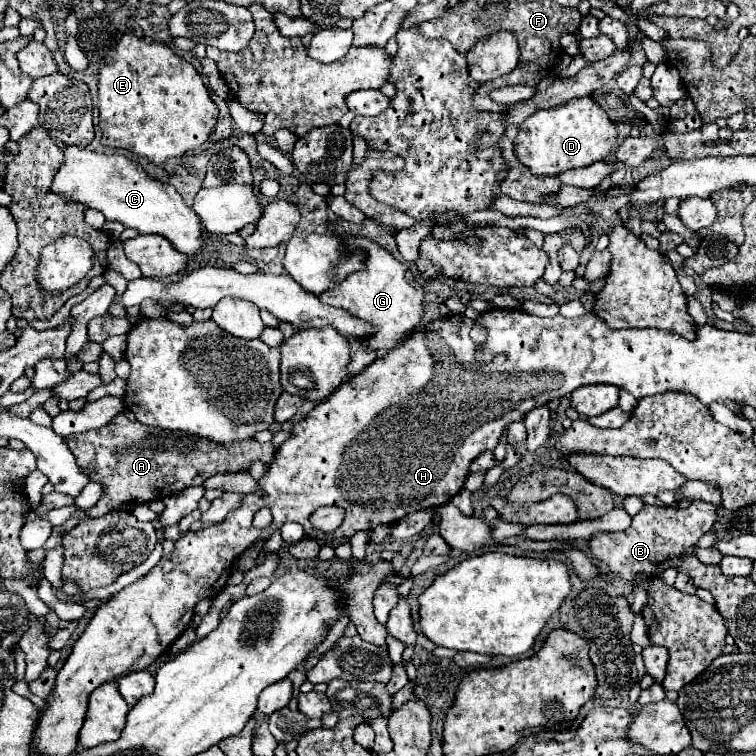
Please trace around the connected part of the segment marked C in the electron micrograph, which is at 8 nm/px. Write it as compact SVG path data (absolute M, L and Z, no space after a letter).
M66 147L64 157L66 161L50 187L52 193L98 209L106 219L120 221L124 227L132 227L138 233L162 235L176 251L190 257L202 251L204 239L200 217L182 201L172 185L150 179L138 161L126 159L124 155L100 155L80 147Z

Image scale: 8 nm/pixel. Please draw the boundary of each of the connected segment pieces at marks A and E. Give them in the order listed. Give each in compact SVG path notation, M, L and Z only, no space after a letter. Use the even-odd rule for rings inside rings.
M124 413L116 415L106 427L64 437L68 449L80 463L84 475L90 481L102 485L102 497L88 513L92 517L106 515L112 507L122 503L148 503L166 499L166 495L178 493L190 485L202 485L216 473L236 473L250 467L250 461L260 459L270 463L274 457L274 445L260 445L256 439L244 439L244 443L230 443L228 447L216 447L208 439L188 435L186 431L160 431L158 427L144 427L138 421L130 421Z
M124 35L104 57L98 79L98 111L102 145L128 149L156 165L162 165L166 159L178 157L188 149L200 147L212 133L218 119L218 107L210 99L202 75L194 69L194 65L180 59L168 45L156 41L146 43L136 35Z

